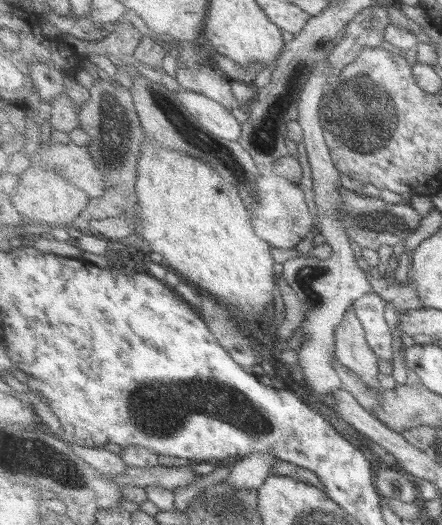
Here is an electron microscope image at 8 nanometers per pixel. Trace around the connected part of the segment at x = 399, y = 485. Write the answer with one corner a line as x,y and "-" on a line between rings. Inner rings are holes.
381,469
376,475
379,493
390,499
399,499
405,503
415,503
420,491
411,476
401,469

